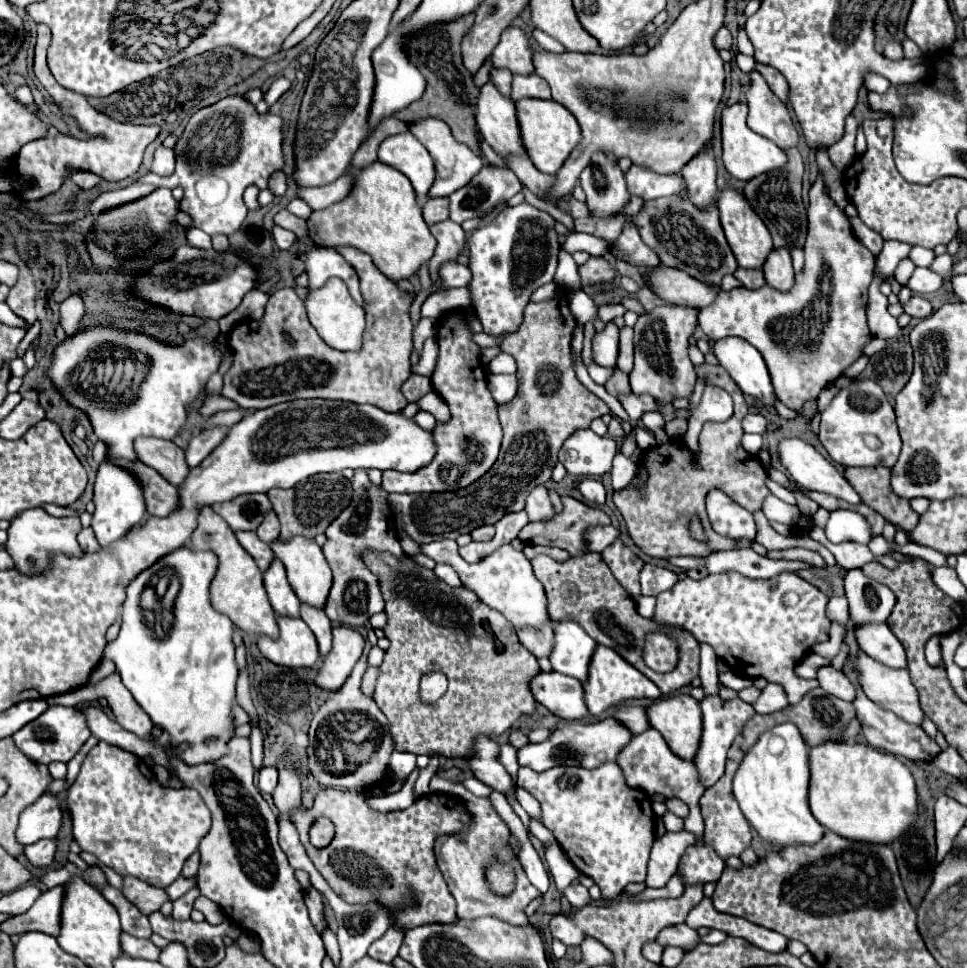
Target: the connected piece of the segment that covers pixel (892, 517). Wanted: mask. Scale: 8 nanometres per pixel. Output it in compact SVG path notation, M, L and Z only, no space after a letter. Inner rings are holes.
M848 467L844 476L850 486L860 494L862 502L872 506L894 526L910 532L918 524L918 514L910 508L910 502L898 498L890 488L890 468Z

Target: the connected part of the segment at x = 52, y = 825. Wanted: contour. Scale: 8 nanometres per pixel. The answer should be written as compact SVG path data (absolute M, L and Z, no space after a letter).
M44 794L36 804L28 806L20 814L20 824L16 828L16 840L22 846L36 844L44 838L56 838L62 820L62 810L54 794Z

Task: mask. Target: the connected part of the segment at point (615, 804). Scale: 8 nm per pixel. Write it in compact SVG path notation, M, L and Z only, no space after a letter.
M616 762L600 764L600 768L594 770L562 766L546 772L534 772L530 768L520 768L518 786L526 788L540 802L542 824L554 834L556 842L570 856L572 864L594 880L602 892L602 900L614 900L628 882L644 882L650 848L654 842L652 800L642 790L626 786L622 770Z

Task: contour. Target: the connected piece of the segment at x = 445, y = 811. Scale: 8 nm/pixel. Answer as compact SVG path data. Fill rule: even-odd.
M324 788L318 792L312 810L296 808L288 814L288 820L296 826L300 842L304 844L306 854L316 870L342 900L352 904L380 900L384 906L390 906L396 910L396 914L400 914L396 916L396 926L400 928L456 920L456 904L436 866L434 840L442 834L466 830L470 818L450 798L442 798L442 794L428 794L418 798L406 810L380 814L372 810L354 790ZM316 816L326 816L336 824L336 836L326 848L314 848L308 838L310 824ZM410 896L420 900L418 908L404 906L410 904L410 900L406 900Z

